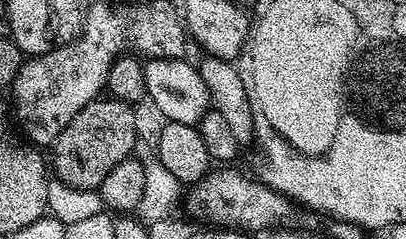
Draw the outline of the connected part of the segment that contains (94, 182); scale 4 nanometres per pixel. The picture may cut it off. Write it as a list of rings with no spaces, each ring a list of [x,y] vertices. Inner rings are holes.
[[[98,97],[79,109],[71,125],[67,125],[63,133],[59,133],[56,143],[51,147],[51,171],[56,182],[84,191],[97,191],[104,178],[120,162],[134,154],[133,146],[137,143],[137,115],[133,111],[136,111],[134,104],[112,97]]]

